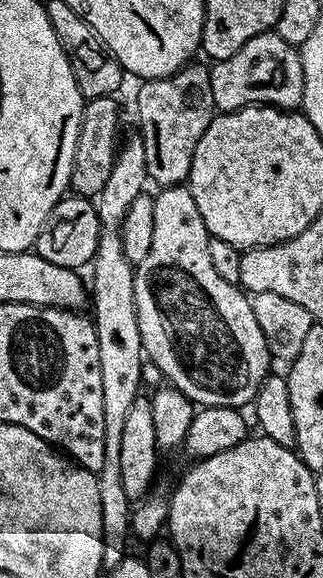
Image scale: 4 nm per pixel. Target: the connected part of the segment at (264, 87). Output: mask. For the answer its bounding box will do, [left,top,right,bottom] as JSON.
[210,32,304,111]

